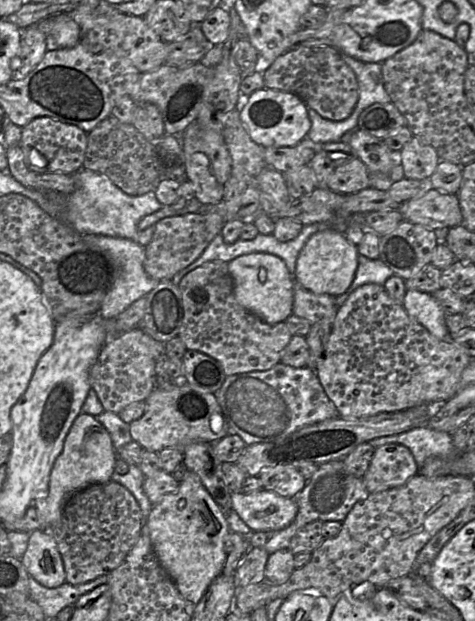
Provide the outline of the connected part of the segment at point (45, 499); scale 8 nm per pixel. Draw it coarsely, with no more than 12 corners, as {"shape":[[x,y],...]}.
{"shape":[[80,412],[33,501],[44,530],[76,492],[110,481],[107,429]]}

